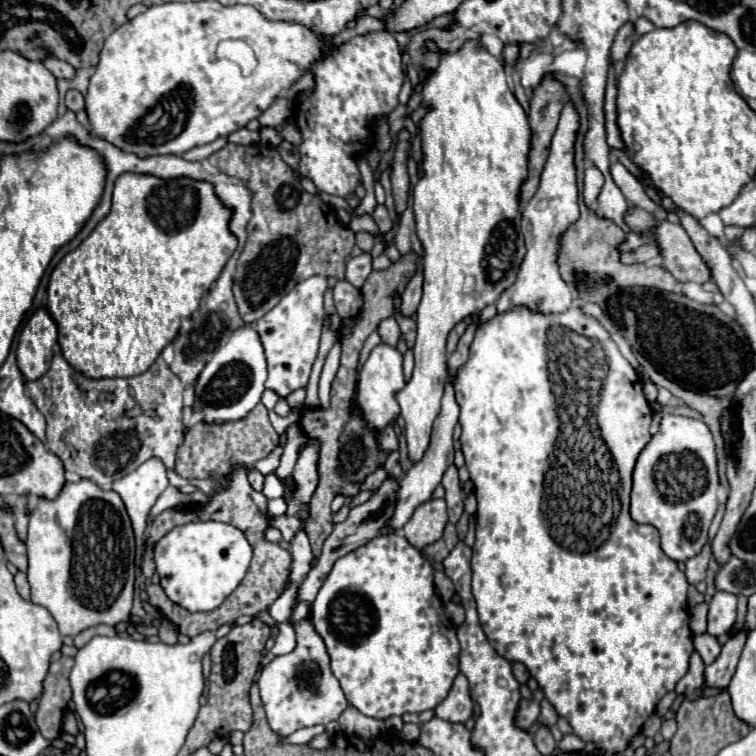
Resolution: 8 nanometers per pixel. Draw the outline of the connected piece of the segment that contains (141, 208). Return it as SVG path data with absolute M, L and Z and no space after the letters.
M122 174L114 186L114 198L112 198L110 214L92 230L92 234L74 252L66 254L50 274L46 308L52 316L52 320L56 322L58 344L62 348L62 356L66 358L66 362L74 370L84 374L86 378L94 378L94 380L98 380L98 378L130 378L130 376L138 376L138 374L146 372L150 368L150 364L160 356L162 348L172 342L182 320L190 318L192 312L198 308L200 298L214 284L214 280L220 276L226 260L232 256L232 252L236 248L236 238L230 234L228 222L230 222L230 210L224 208L222 202L216 198L212 184L186 180L186 178L158 180L156 176Z

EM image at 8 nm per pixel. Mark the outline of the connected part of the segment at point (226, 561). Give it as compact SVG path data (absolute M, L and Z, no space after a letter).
M190 522L170 530L154 550L156 572L166 596L190 612L210 612L218 608L240 584L250 564L252 548L232 524Z

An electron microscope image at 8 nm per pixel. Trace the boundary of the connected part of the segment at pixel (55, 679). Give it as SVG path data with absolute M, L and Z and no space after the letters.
M60 658L50 664L50 670L44 678L44 694L36 712L36 724L42 736L48 740L56 740L62 734L62 718L72 698L72 690L68 684L72 666L72 658Z

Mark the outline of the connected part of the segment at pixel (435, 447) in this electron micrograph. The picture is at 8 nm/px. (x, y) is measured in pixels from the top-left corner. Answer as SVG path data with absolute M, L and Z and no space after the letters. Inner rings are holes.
M448 380L446 384L446 390L444 390L444 396L442 396L442 410L438 414L438 418L434 420L434 428L432 428L432 438L430 438L430 446L428 450L424 452L424 456L420 458L420 462L416 462L408 472L406 476L400 480L400 490L398 490L398 502L396 502L396 510L394 510L394 516L390 518L390 528L394 530L400 530L412 516L412 512L428 502L432 498L432 492L434 488L440 484L442 480L442 474L446 472L446 468L454 462L454 440L452 440L452 448L450 448L450 438L452 438L452 432L454 432L454 426L458 422L458 414L460 414L460 408L456 404L456 398L454 398L454 388L452 388L452 382ZM450 450L452 450L452 460L450 460Z

